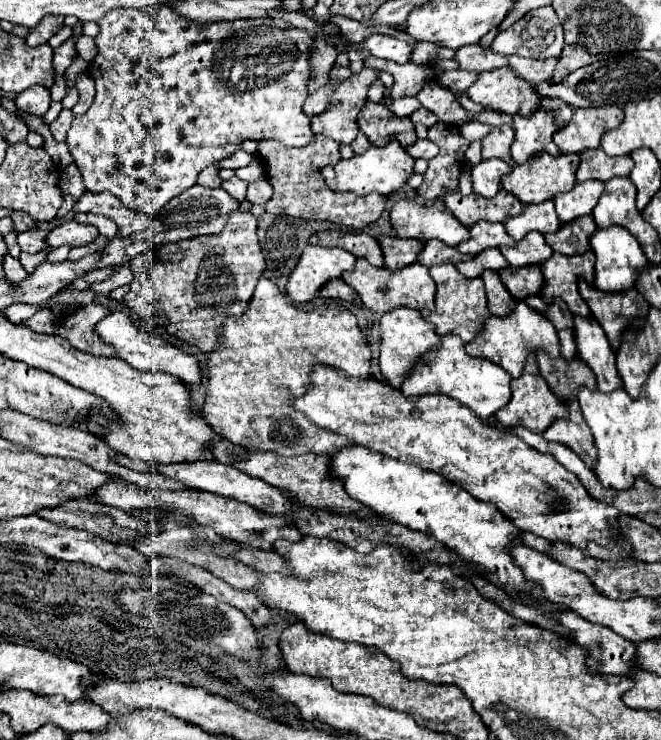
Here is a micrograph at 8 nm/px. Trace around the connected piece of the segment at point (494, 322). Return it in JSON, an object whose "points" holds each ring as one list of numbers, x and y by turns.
{"points":[[518,301,516,307,512,309,512,313,508,313,506,317,492,315,484,323,484,327,478,331,476,339,466,343,466,353,474,355,474,357,484,355,488,361,494,361,496,365,506,369,512,377,518,377,524,369,526,355,538,347,546,349,550,353,550,357,560,355,560,345,558,345,558,335,554,331,554,325,550,321,546,321,546,317,542,317,542,313,530,309,524,301]]}

